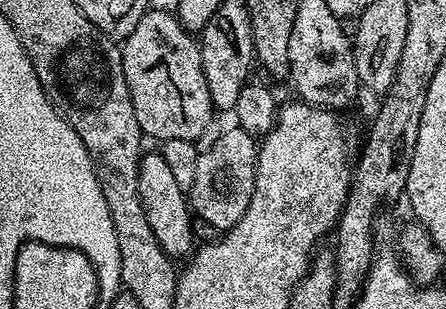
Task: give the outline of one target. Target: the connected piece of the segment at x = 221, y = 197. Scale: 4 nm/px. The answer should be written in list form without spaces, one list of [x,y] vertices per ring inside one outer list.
[[[239,125],[224,131],[212,144],[201,150],[198,157],[198,170],[190,192],[190,207],[196,219],[201,219],[223,233],[246,213],[252,200],[252,190],[256,184],[257,140]]]

